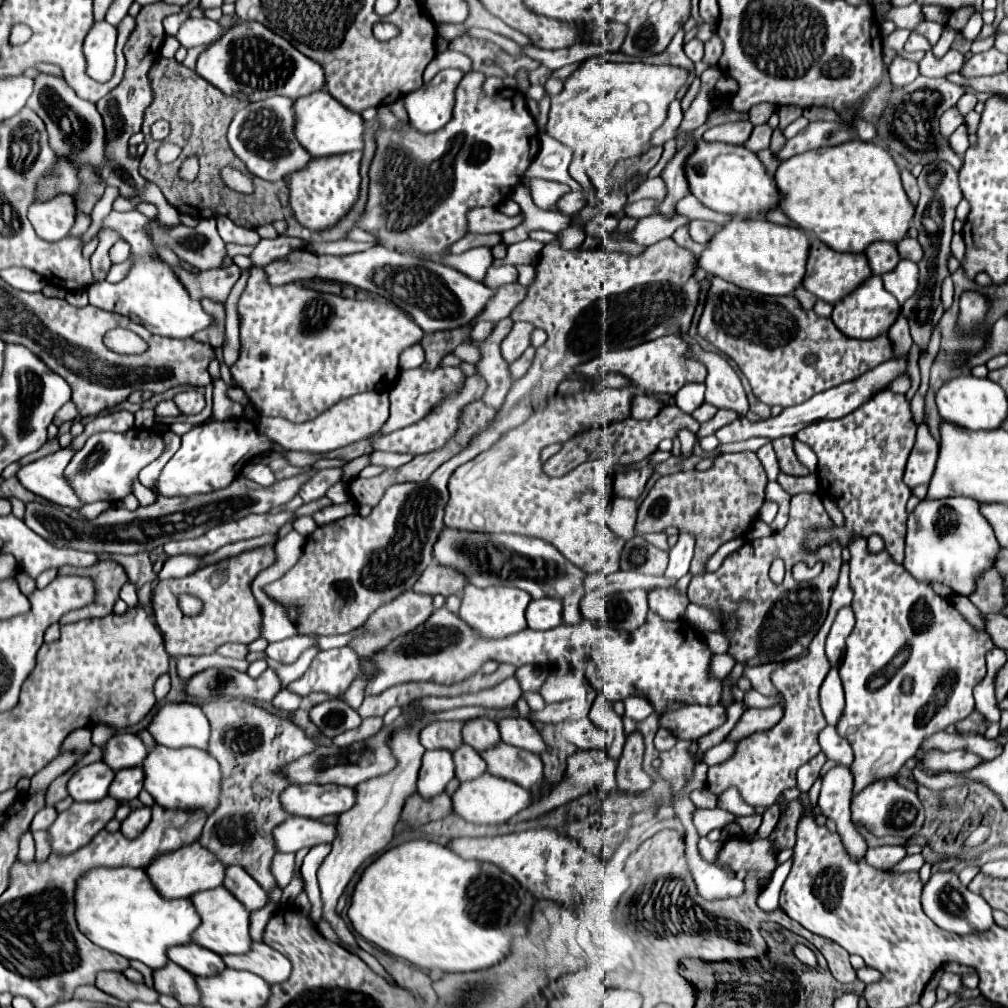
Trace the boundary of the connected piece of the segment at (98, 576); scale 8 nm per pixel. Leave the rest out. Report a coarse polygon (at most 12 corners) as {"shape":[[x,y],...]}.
{"shape":[[102,560],[92,568],[62,566],[58,576],[90,578],[96,586],[92,604],[64,614],[60,624],[110,614],[124,568]]}

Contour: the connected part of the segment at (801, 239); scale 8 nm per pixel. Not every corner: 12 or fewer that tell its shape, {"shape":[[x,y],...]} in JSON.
{"shape":[[732,218],[700,266],[744,290],[802,284],[800,228]]}

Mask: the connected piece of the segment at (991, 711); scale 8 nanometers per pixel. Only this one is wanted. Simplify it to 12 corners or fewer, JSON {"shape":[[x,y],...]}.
{"shape":[[988,664],[986,678],[974,688],[976,710],[988,720],[1000,720],[994,696],[998,664]]}

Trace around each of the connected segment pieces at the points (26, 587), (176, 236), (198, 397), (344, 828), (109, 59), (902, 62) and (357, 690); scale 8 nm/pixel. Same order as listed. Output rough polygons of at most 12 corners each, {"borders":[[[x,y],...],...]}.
{"borders":[[[24,572],[16,574],[20,592],[24,596],[36,590],[36,582]],[[214,218],[196,228],[174,226],[162,234],[152,220],[156,248],[170,246],[200,270],[220,268],[226,244]],[[180,392],[174,404],[182,414],[198,414],[204,408],[200,392]],[[394,734],[398,766],[358,784],[338,838],[318,870],[322,920],[348,944],[338,898],[368,858],[392,840],[416,794],[424,748]],[[96,22],[86,40],[86,72],[108,82],[116,66],[116,28]],[[900,54],[890,62],[890,78],[896,88],[918,76],[918,62]],[[354,684],[342,696],[352,708],[360,708],[364,700],[364,684]]]}

